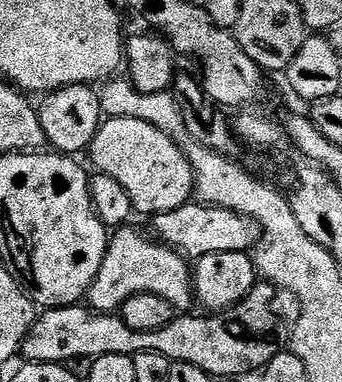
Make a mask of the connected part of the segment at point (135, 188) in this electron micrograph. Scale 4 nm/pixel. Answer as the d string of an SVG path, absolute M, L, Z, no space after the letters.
M106 118L92 141L89 157L100 174L114 177L126 189L138 216L162 215L194 198L195 176L184 149L163 129L155 129L142 119Z

